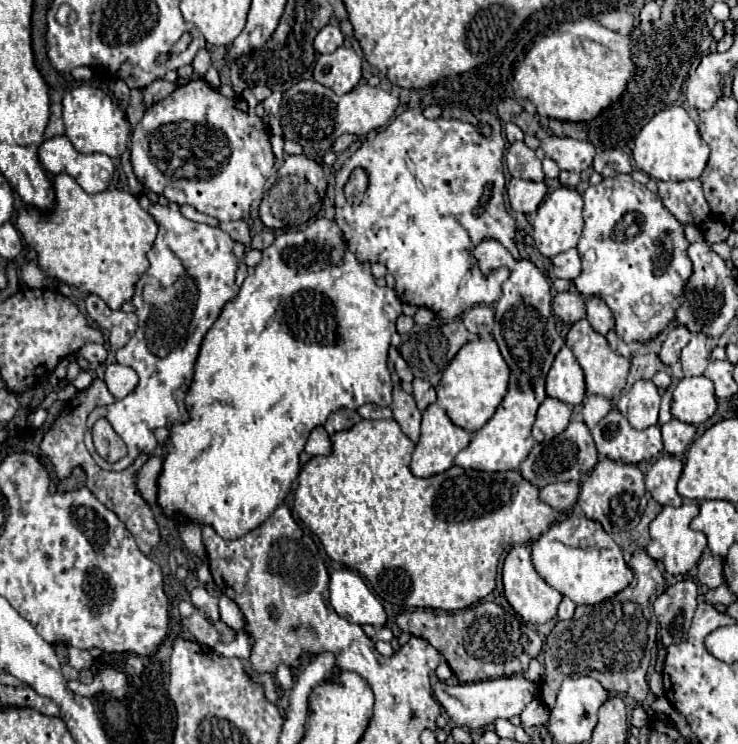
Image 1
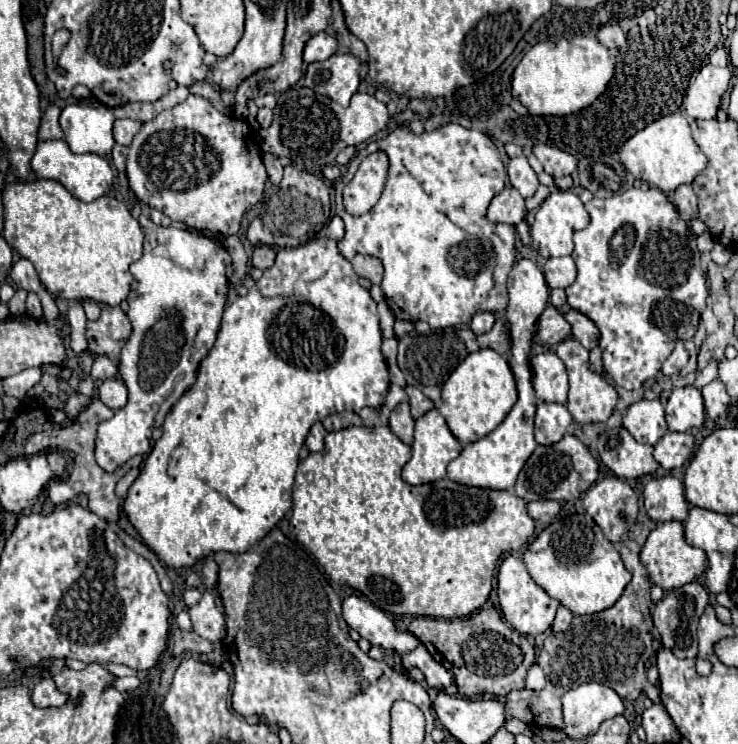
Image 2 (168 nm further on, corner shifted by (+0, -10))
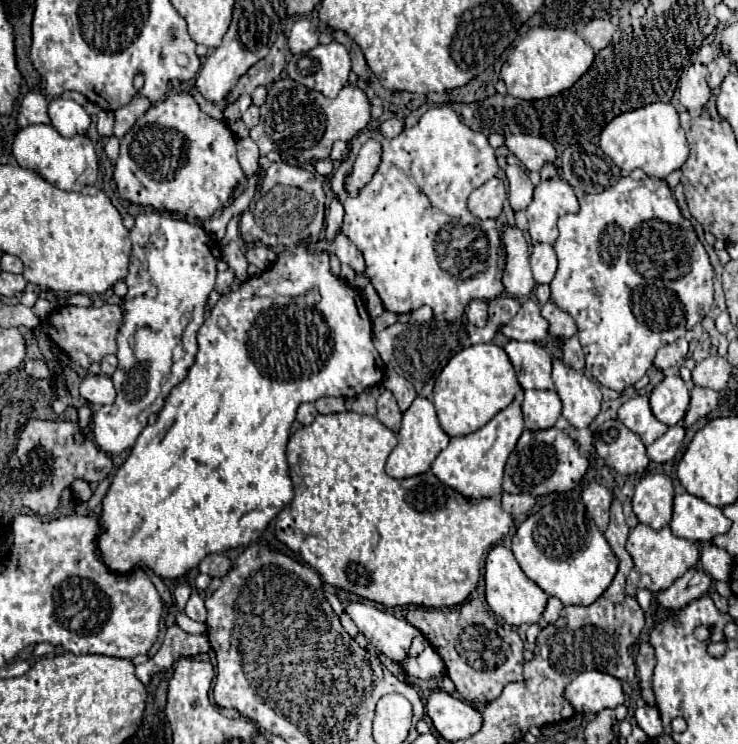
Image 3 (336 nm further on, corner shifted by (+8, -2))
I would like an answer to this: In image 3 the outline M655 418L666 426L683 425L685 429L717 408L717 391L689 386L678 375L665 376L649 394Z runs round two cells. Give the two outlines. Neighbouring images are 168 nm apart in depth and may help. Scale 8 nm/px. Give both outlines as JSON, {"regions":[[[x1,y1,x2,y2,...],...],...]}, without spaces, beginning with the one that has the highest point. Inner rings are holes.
{"regions":[[[678,375,665,376,649,394,655,418,666,426,681,425,690,405,690,386]],[[690,386,690,405,684,415,682,425,685,429,693,425,702,417,707,417,717,408,718,394,717,391,709,388]]]}

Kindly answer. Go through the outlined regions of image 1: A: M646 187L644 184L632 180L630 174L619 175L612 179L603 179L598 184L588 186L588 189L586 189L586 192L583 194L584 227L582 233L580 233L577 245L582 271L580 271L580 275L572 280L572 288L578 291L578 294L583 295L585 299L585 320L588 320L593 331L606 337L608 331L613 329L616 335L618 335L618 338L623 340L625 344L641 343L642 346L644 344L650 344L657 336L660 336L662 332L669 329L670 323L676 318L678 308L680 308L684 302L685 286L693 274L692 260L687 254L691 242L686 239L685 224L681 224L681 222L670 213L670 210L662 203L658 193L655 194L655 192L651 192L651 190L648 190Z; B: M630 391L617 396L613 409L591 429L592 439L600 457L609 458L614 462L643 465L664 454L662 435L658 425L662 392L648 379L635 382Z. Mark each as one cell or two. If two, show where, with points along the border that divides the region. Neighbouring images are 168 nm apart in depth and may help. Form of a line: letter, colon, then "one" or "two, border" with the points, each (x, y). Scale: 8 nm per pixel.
A: two, border (584, 298), (586, 296), (596, 296), (605, 303), (612, 314), (613, 328)
B: two, border (614, 405), (636, 429), (657, 425)

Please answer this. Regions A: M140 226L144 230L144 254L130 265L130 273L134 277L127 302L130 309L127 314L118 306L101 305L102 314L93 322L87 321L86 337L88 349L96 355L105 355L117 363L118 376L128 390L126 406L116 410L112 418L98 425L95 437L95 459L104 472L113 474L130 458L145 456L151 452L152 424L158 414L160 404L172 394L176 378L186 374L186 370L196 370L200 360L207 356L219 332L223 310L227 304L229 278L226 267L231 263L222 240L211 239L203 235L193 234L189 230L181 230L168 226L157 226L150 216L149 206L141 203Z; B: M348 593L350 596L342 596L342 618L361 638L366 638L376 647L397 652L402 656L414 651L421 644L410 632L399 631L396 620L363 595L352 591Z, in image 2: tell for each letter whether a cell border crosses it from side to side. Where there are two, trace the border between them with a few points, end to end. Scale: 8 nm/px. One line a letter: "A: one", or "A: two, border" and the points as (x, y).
A: two, border (127, 314), (131, 325), (131, 332), (121, 348), (118, 363)
B: one

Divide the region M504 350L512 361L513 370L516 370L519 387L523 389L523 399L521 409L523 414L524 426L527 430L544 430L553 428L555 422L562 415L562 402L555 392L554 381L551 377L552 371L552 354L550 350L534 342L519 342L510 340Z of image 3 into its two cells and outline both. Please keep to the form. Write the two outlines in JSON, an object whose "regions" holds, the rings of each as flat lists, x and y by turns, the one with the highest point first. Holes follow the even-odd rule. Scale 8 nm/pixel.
{"regions":[[[510,340,504,350,516,370,519,387,523,390,553,390,551,377,552,354,550,350,534,342]],[[523,390,521,409,527,430,553,428,562,415,562,402,553,390]]]}

